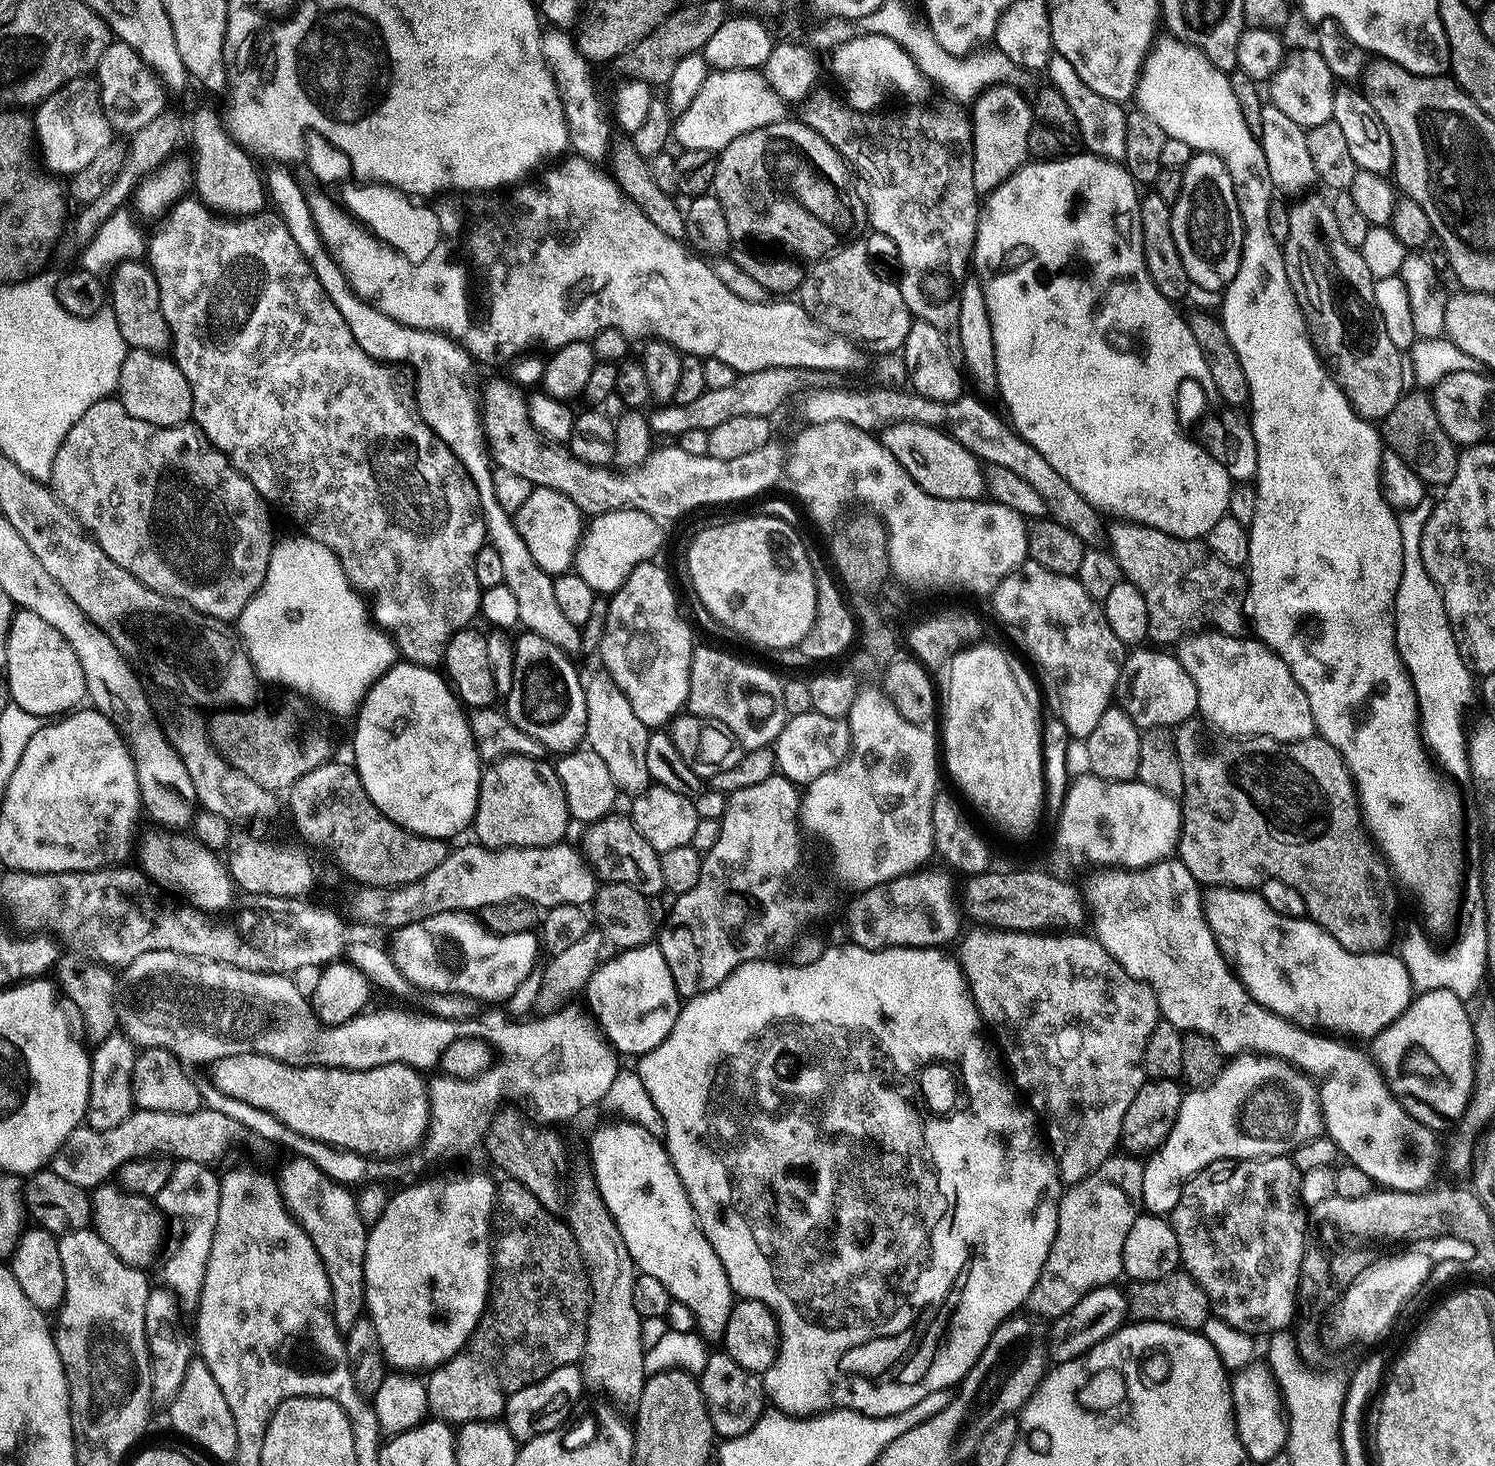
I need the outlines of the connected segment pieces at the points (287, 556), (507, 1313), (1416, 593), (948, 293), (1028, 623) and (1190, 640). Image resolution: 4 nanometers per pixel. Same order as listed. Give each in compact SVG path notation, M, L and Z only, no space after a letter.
M303 534L295 535L275 541L266 578L238 618L238 636L261 681L293 688L317 700L326 711L351 717L363 704L368 691L397 663L398 653L369 618L365 603L363 606L359 593L348 583L336 555L322 546L322 542L314 542Z
M505 1179L499 1185L494 1205L494 1239L492 1241L492 1279L488 1286L488 1304L484 1307L478 1326L472 1331L470 1348L483 1363L487 1364L496 1381L499 1382L505 1393L522 1390L522 1386L530 1386L550 1370L558 1370L558 1366L576 1364L584 1355L584 1343L588 1337L588 1306L590 1303L590 1289L588 1286L588 1272L584 1268L584 1260L578 1250L578 1242L574 1242L574 1234L568 1229L567 1223L555 1215L553 1209L547 1208L516 1180Z
M1425 498L1418 502L1418 506L1401 511L1398 516L1402 530L1402 582L1398 582L1394 609L1396 649L1400 651L1404 668L1416 690L1422 732L1427 743L1434 752L1436 747L1435 755L1440 755L1446 763L1463 765L1466 760L1464 706L1474 676L1460 656L1442 594L1430 578L1426 566L1422 566L1420 539L1432 506L1433 501Z
M816 86L799 102L798 109L800 109L800 112L798 112L798 118L803 124L810 126L810 130L822 134L822 138L826 138L826 142L830 142L830 146L834 146L834 150L838 150L840 155L848 161L849 165L851 165L859 175L860 172L864 175L864 180L868 183L868 192L866 188L868 219L871 227L875 229L875 231L886 234L886 238L890 238L890 242L894 242L894 246L898 246L901 267L898 273L898 283L902 290L902 298L906 298L906 306L911 310L913 317L917 320L930 322L930 326L934 326L939 332L954 334L959 326L958 308L962 306L960 291L962 290L964 281L969 279L970 276L972 248L976 245L976 231L978 230L980 210L982 207L981 193L977 192L974 186L972 121L969 113L967 111L947 112L944 108L912 108L909 112L884 112L885 110L859 112L841 99L841 97L839 100L830 89L822 87L823 86Z
M1031 558L998 582L991 600L997 618L1020 635L1025 650L1056 683L1055 707L1071 739L1087 741L1102 714L1113 707L1120 665L1126 655L1125 644L1106 622L1101 601L1092 600L1076 576L1054 574Z
M1197 630L1184 637L1175 645L1174 655L1180 664L1186 670L1186 674L1190 674L1190 678L1194 682L1194 686L1198 690L1198 712L1201 717L1213 729L1219 730L1221 733L1227 734L1232 738L1251 738L1254 736L1269 736L1275 740L1311 740L1317 735L1316 723L1314 722L1314 714L1310 714L1310 698L1306 698L1306 694L1302 690L1302 686L1294 678L1294 674L1290 674L1290 670L1286 666L1286 662L1282 662L1282 658L1272 649L1262 643L1261 640L1249 638L1244 640L1243 635L1229 636L1227 632L1219 630Z

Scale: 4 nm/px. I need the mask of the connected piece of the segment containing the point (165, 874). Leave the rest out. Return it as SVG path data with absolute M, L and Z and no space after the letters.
M158 831L162 832L148 832L138 840L139 867L153 884L159 884L163 891L191 904L193 908L207 912L215 912L231 902L234 885L217 853L202 846L202 842L198 842L195 836L183 831Z

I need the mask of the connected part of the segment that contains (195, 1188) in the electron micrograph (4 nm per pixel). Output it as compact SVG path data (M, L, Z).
M189 1160L175 1161L169 1167L168 1177L158 1190L154 1203L165 1217L185 1216L192 1220L192 1225L185 1234L180 1250L164 1266L163 1283L168 1285L181 1297L199 1297L200 1287L206 1274L206 1262L210 1258L210 1246L214 1242L214 1226L218 1222L218 1198L220 1197L220 1176L209 1165L190 1162Z

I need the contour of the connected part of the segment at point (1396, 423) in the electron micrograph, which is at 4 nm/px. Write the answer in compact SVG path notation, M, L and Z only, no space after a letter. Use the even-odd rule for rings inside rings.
M1424 390L1405 391L1398 406L1386 414L1378 431L1382 444L1387 451L1398 454L1406 466L1410 466L1425 482L1425 485L1443 486L1454 478L1458 445L1442 430L1442 422L1438 422L1438 414L1432 406L1432 397Z

